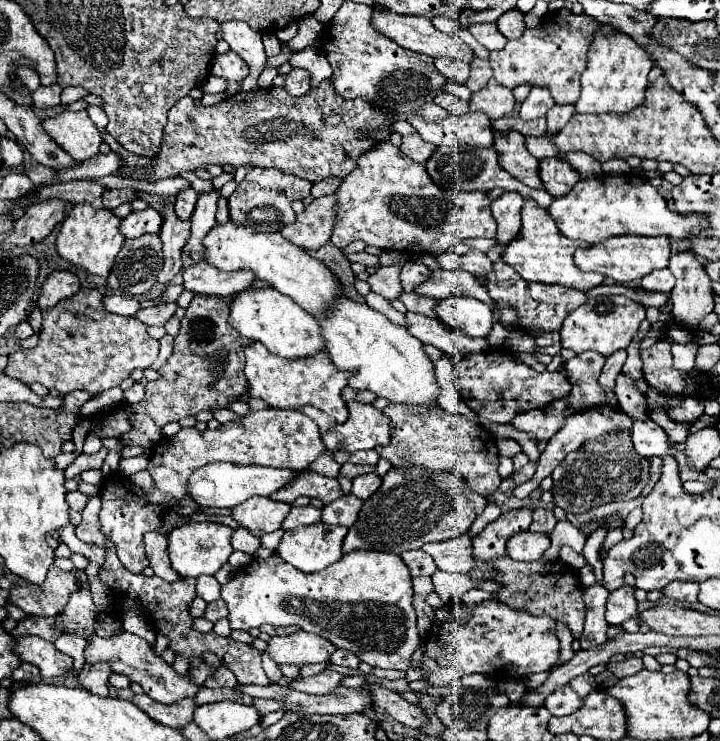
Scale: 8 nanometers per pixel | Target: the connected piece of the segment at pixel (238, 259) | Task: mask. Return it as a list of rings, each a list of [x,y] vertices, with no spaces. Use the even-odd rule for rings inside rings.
[[[232,220],[226,224],[216,224],[204,238],[204,260],[226,272],[252,268],[260,280],[266,280],[270,286],[290,296],[314,318],[326,316],[334,298],[342,296],[336,276],[320,260],[310,258],[302,248],[294,246],[280,232],[252,232],[252,228],[236,226]]]

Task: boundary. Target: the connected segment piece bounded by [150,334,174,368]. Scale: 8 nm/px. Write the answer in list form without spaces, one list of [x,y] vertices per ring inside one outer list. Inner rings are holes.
[[[166,334],[164,338],[160,338],[160,354],[158,354],[156,362],[150,368],[162,368],[166,364],[168,356],[172,354],[172,348],[174,348],[174,336],[168,336]]]

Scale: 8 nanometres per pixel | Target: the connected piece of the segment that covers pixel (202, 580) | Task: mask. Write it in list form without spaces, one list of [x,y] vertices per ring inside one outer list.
[[[200,576],[198,578],[198,586],[196,586],[196,594],[204,600],[204,602],[216,602],[220,598],[220,582],[214,576]]]

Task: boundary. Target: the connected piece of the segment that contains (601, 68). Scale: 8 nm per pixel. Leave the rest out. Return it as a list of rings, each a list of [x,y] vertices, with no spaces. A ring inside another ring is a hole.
[[[608,24],[600,26],[596,32],[596,40],[592,40],[592,48],[588,52],[588,68],[582,74],[582,94],[576,102],[578,112],[592,110],[612,110],[616,114],[624,114],[634,110],[644,102],[644,92],[648,84],[648,72],[654,66],[652,58],[644,48],[640,48],[628,34],[614,30]]]

